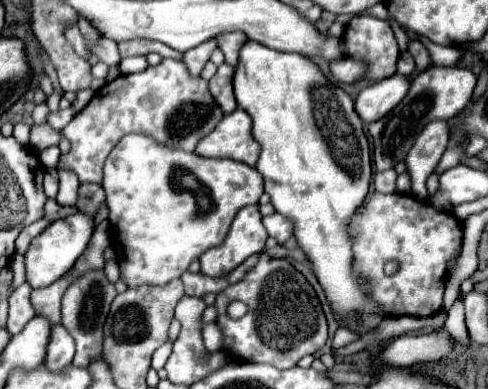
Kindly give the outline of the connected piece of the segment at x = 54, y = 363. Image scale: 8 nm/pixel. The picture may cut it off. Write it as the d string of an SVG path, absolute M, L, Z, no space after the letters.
M58 323L52 327L52 339L48 345L48 355L46 355L46 367L54 373L62 371L72 363L74 357L74 339L72 335Z

